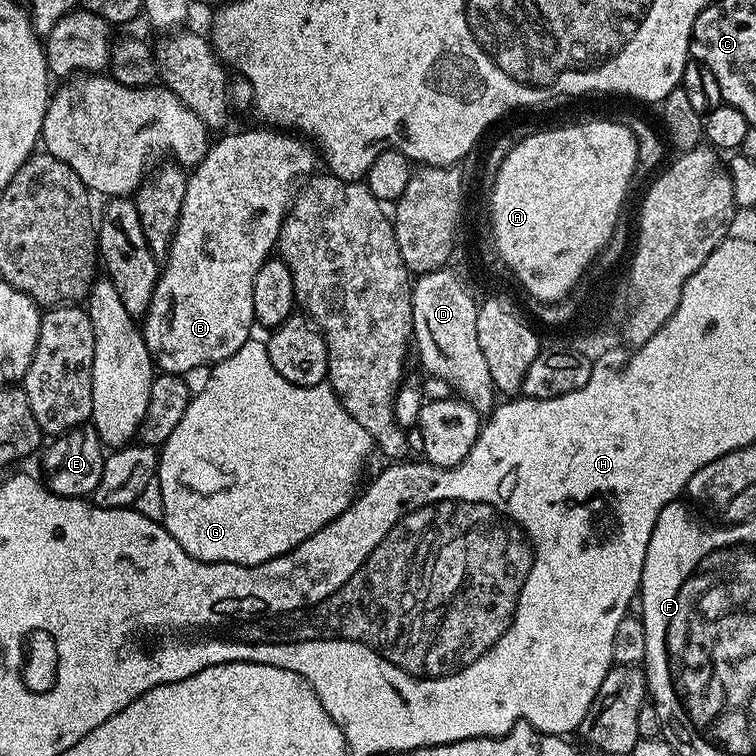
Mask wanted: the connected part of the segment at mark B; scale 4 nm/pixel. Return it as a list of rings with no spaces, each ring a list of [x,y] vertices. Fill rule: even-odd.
[[[268,126],[260,127],[264,128],[258,129],[257,132],[232,132],[229,136],[222,137],[217,144],[215,141],[209,147],[208,153],[200,159],[199,164],[191,169],[188,176],[186,198],[182,202],[182,214],[178,218],[178,226],[168,251],[168,258],[163,267],[161,267],[160,276],[156,279],[156,288],[152,292],[148,311],[142,317],[142,331],[144,333],[144,341],[148,347],[148,353],[152,355],[155,367],[161,373],[189,374],[188,372],[202,367],[203,364],[211,366],[222,362],[226,358],[230,358],[230,354],[242,350],[242,346],[253,335],[252,328],[254,329],[256,324],[256,315],[254,314],[254,278],[258,278],[258,270],[273,255],[274,249],[277,247],[280,228],[284,224],[284,217],[288,215],[288,209],[294,199],[294,189],[297,187],[296,179],[303,172],[308,172],[307,174],[315,173],[317,171],[316,156],[318,160],[317,149],[307,139],[301,138],[288,130],[273,130]]]

